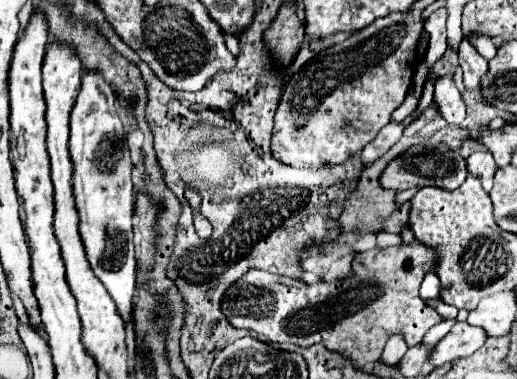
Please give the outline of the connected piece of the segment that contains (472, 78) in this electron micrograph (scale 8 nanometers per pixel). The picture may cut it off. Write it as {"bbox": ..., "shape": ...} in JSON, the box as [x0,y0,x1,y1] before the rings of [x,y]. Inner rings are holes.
{"bbox":[459,39,489,93],"shape":[[[463,39],[461,47],[459,47],[459,65],[463,69],[463,83],[469,91],[475,91],[475,93],[481,93],[481,79],[483,75],[487,73],[489,69],[489,63],[477,53],[477,49],[467,41]]]}

